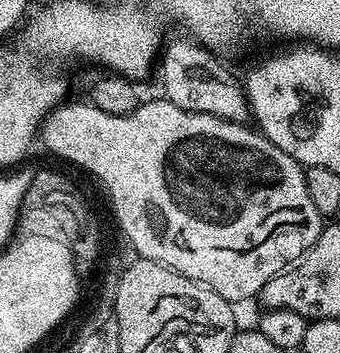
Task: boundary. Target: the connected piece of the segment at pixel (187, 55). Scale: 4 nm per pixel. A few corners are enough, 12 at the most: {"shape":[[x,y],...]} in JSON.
{"shape":[[191,37],[162,47],[163,98],[247,124],[248,97]]}

